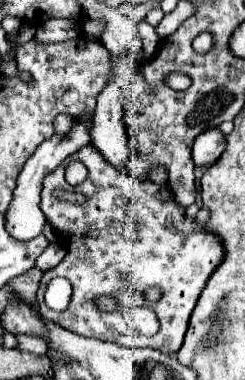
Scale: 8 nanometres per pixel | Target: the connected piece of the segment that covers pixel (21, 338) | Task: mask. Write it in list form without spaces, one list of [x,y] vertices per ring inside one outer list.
[[[16,335],[16,339],[18,339],[20,351],[30,351],[38,355],[44,355],[48,351],[48,343],[38,335]]]

